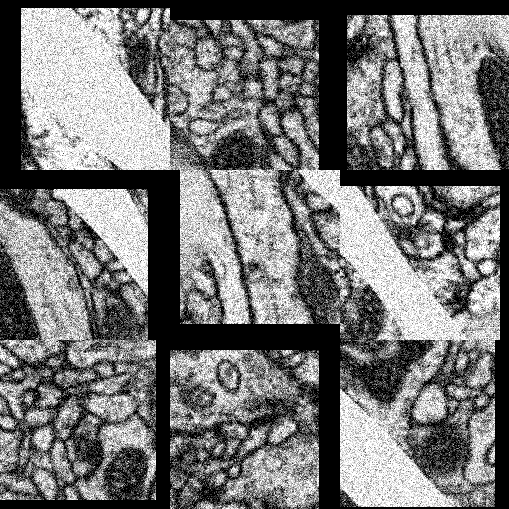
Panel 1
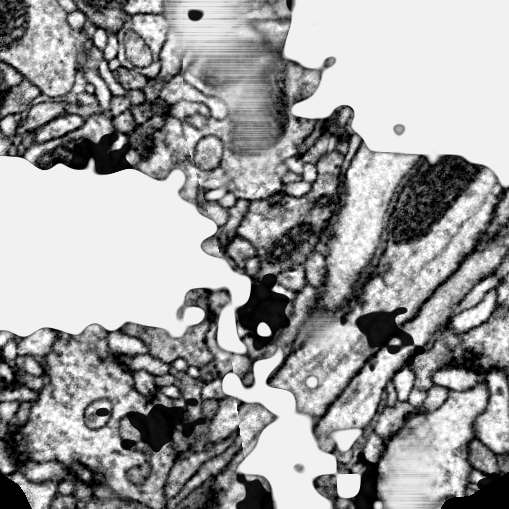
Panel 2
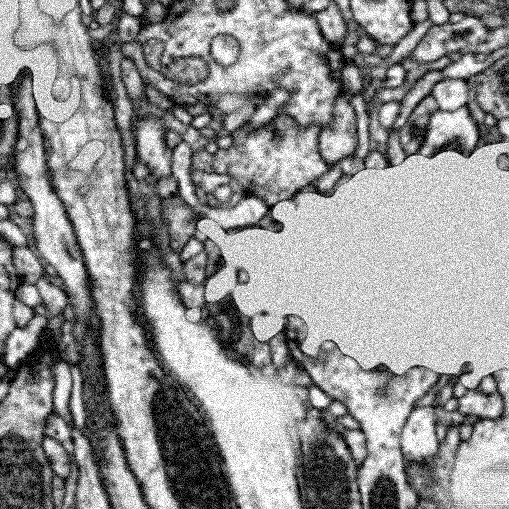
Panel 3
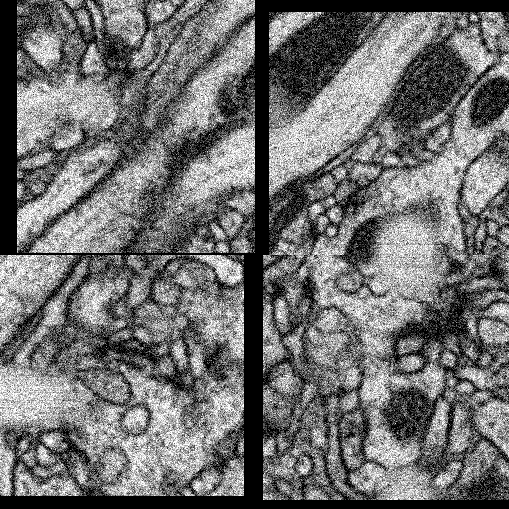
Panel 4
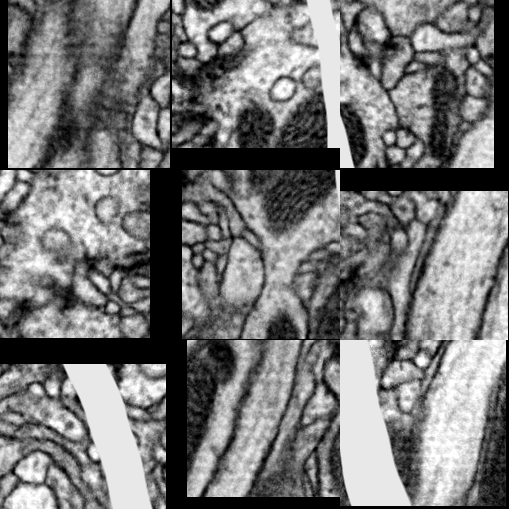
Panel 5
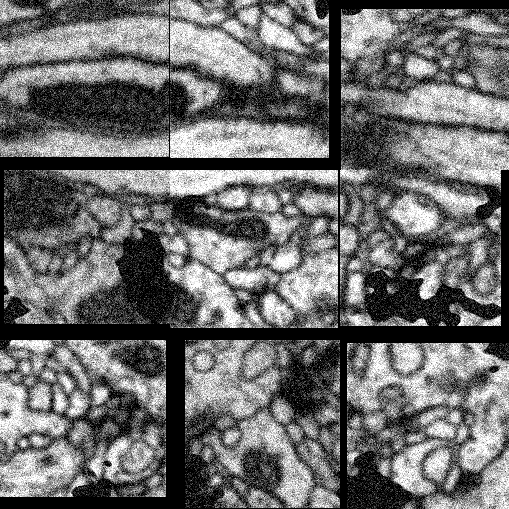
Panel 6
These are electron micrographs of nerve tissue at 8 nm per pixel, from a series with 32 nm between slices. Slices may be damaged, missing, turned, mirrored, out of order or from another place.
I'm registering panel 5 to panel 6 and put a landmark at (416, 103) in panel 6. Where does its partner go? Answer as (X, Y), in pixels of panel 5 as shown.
(151, 2)

